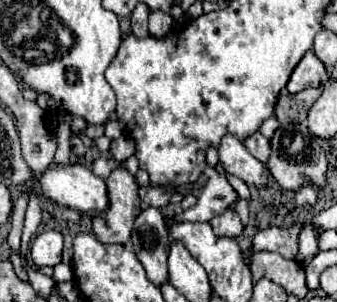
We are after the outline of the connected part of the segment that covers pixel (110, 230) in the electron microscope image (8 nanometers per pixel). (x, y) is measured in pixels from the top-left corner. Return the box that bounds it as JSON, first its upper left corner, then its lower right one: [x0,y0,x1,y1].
[93,167,141,245]

